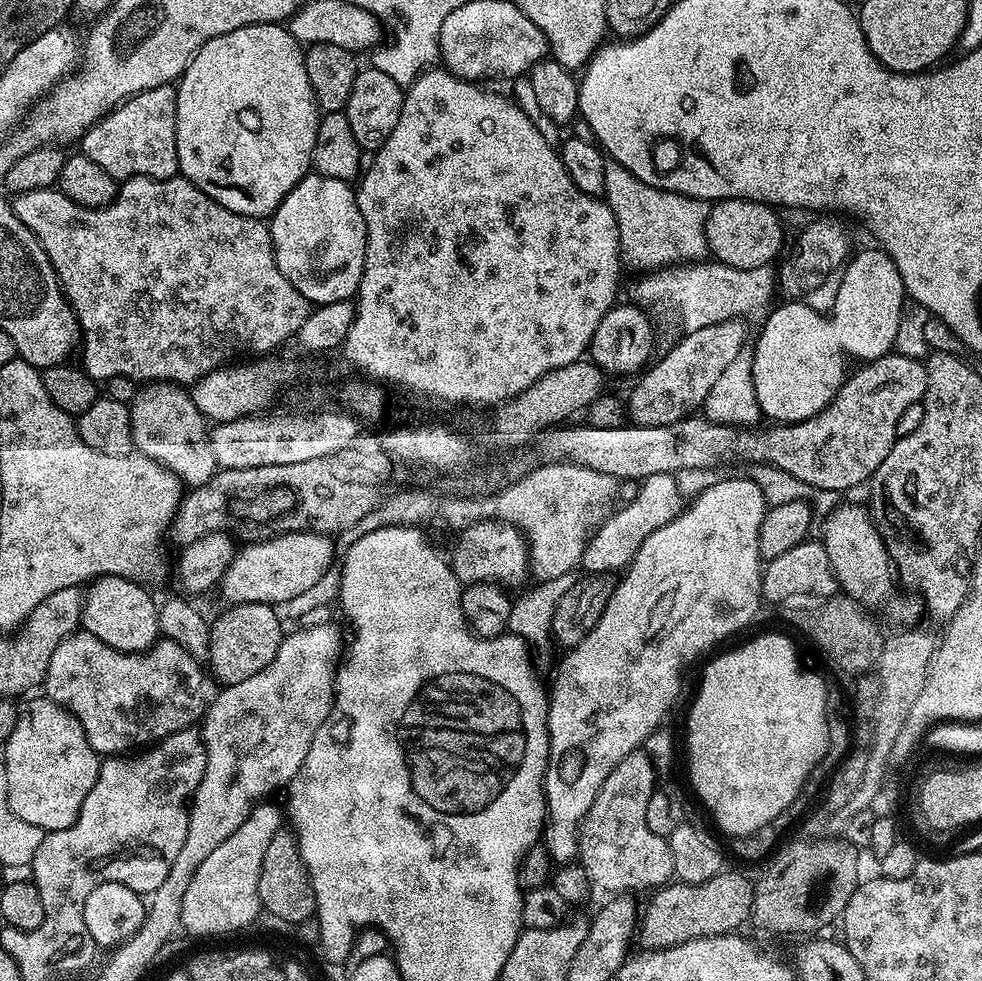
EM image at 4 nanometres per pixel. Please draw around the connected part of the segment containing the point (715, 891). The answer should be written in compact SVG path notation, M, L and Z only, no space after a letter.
M722 870L714 878L710 878L705 884L682 884L669 882L653 891L648 900L648 905L643 905L638 916L638 940L648 950L669 948L678 946L682 942L690 942L707 936L727 936L740 930L745 923L749 923L752 915L752 889L753 881L747 880L740 872L728 872Z

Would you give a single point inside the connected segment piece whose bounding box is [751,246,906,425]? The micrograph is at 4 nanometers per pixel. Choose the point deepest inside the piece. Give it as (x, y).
(798, 365)

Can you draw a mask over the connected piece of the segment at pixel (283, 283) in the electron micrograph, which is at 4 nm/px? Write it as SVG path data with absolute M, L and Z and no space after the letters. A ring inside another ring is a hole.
M177 174L168 180L155 180L149 176L135 176L129 180L123 181L117 187L116 199L111 200L106 206L101 208L87 208L86 206L78 206L70 198L66 198L55 187L43 188L42 190L34 190L33 192L17 192L11 201L14 214L21 222L23 222L32 233L38 238L38 242L42 246L42 250L46 250L46 254L50 258L50 262L56 271L56 277L60 280L60 289L64 291L64 296L68 299L68 304L72 307L72 312L76 315L78 325L78 336L82 341L82 352L84 348L84 361L82 367L93 380L103 382L103 380L112 380L115 376L125 376L128 380L140 380L139 382L167 382L170 384L178 384L181 386L191 386L196 381L201 380L206 374L210 374L216 368L225 367L229 362L237 359L236 352L264 352L260 354L272 354L279 344L284 344L295 337L296 332L302 326L302 322L306 322L310 311L308 299L302 294L298 294L298 290L294 290L294 286L290 282L290 278L286 278L286 274L282 274L282 270L278 270L278 262L276 261L276 251L272 245L272 233L269 225L263 219L255 216L243 216L242 214L234 214L234 210L226 210L226 206L222 206L218 202L214 202L214 198L210 198L202 190L194 187L190 181L184 179L183 176Z

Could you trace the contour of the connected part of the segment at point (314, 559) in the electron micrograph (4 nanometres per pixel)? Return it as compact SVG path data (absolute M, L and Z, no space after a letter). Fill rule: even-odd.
M287 532L271 536L258 544L244 544L230 562L226 574L220 579L218 593L225 605L270 604L284 606L288 600L305 593L322 574L334 564L333 537L317 532Z

